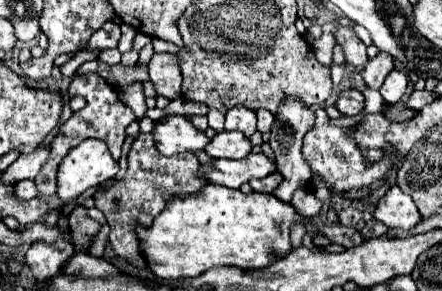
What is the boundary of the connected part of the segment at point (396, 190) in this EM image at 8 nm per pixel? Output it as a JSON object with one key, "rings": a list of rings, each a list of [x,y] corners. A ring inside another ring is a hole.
{"rings":[[[392,185],[390,191],[378,201],[374,219],[382,221],[388,227],[410,231],[422,221],[422,215],[418,215],[418,207],[414,207],[410,195],[406,195],[398,185]]]}

